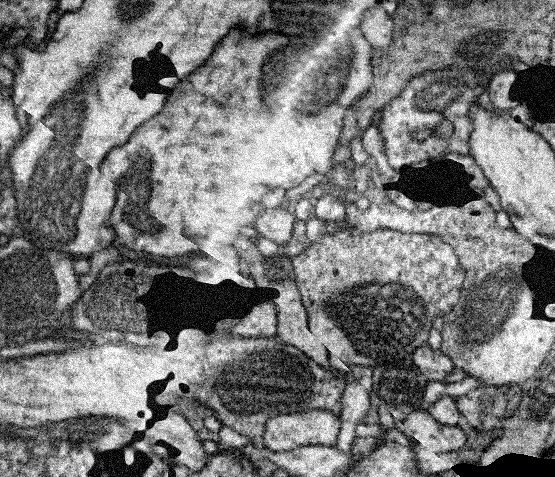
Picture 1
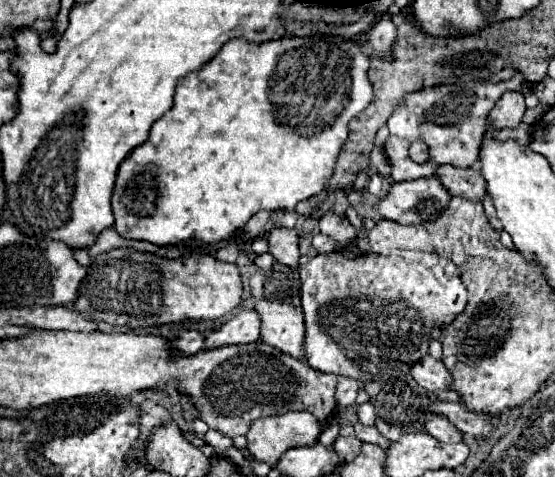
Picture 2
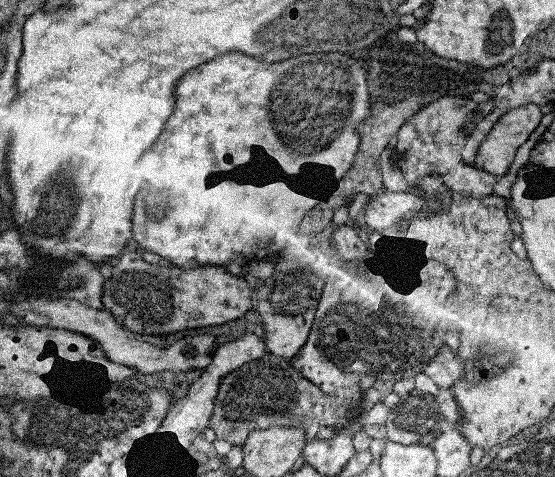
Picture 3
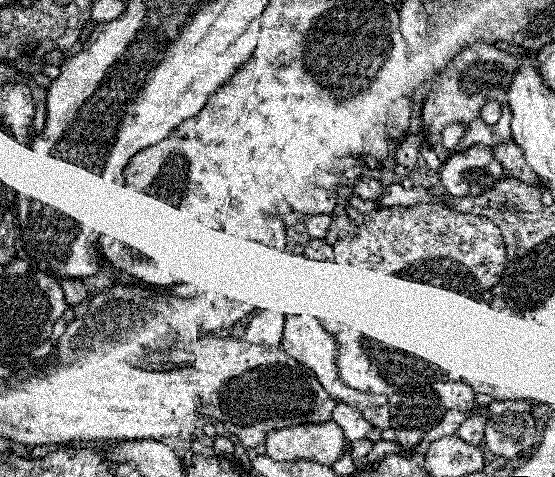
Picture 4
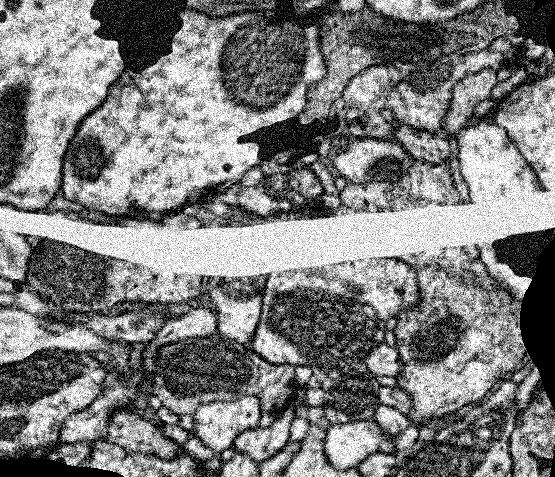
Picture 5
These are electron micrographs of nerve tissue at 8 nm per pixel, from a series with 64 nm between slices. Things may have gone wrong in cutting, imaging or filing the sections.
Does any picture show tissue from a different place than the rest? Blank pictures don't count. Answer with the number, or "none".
none

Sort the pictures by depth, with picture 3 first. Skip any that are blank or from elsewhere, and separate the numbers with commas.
3, 5, 2, 1, 4

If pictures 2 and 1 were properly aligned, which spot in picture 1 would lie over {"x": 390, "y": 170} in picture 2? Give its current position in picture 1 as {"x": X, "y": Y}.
{"x": 386, "y": 154}

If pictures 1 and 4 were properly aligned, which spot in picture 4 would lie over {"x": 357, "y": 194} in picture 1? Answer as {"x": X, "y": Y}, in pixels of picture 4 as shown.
{"x": 399, "y": 177}

